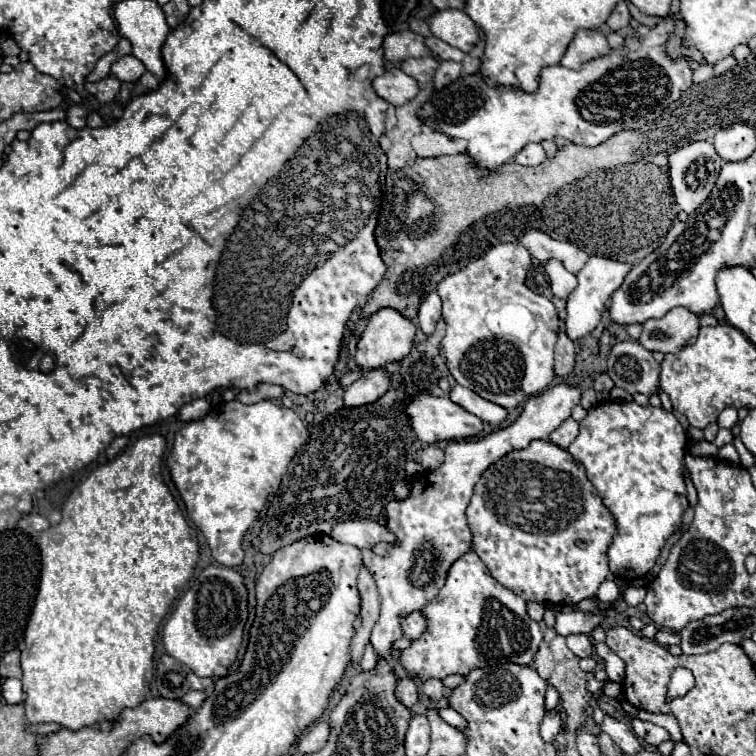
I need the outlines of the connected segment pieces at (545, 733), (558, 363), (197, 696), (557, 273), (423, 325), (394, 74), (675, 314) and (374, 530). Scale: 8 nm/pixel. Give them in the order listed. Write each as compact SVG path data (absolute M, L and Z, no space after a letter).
M551 710L545 714L543 722L541 722L541 738L545 742L553 742L555 736L563 730L563 722L561 722L561 716L557 710Z
M561 330L557 346L555 346L555 374L557 376L569 376L575 366L575 344L573 340Z
M187 692L187 694L183 694L181 698L179 698L183 704L187 704L189 708L199 708L201 704L203 704L203 700L205 700L205 692Z
M549 260L545 264L545 270L551 278L551 288L553 288L553 294L557 298L567 298L571 294L571 290L577 286L577 276L571 274L559 260Z
M431 292L419 306L419 328L429 336L435 330L437 320L441 318L441 298L437 292Z
M391 68L383 76L373 80L375 92L385 98L393 106L403 106L419 92L419 84L415 78L407 76L401 68Z
M677 306L669 310L663 318L651 318L643 324L643 334L639 344L655 352L681 352L699 334L699 316L689 308Z
M349 520L347 524L337 524L331 530L331 536L357 548L373 548L379 542L397 544L397 536L389 530L389 526L383 526L377 520Z

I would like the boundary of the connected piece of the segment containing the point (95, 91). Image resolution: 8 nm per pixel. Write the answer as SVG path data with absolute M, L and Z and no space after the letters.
M107 76L96 83L85 82L86 91L99 100L101 104L111 102L115 98L115 94L119 92L119 86L121 86L121 82L115 80L113 76Z

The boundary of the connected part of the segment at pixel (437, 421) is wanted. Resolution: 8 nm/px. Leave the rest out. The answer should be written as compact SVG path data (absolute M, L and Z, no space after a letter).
M419 396L419 400L411 402L407 412L411 412L417 438L427 444L435 444L439 440L471 438L483 432L483 420L447 396Z

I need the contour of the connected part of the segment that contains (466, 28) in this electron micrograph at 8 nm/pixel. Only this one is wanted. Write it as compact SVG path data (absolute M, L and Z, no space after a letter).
M463 10L435 12L431 18L431 32L463 52L471 52L479 42L479 28Z

